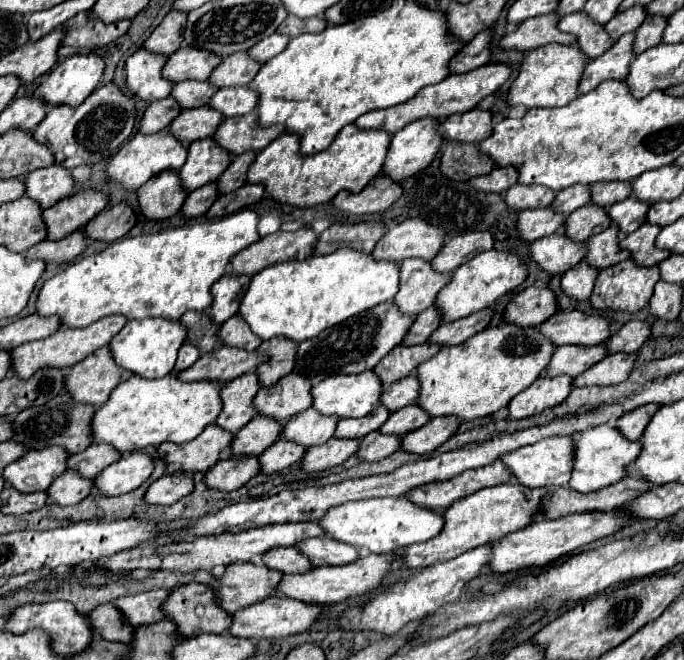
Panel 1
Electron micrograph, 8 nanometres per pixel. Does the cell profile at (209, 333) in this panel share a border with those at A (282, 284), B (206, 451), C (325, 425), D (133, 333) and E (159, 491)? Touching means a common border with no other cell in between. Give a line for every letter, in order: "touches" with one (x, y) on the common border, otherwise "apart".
A: apart
B: apart
C: apart
D: touches (185, 329)
E: apart

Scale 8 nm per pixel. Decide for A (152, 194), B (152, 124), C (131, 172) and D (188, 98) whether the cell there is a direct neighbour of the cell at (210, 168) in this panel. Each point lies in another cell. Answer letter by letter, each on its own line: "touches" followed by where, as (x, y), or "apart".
A: touches (180, 182)
B: apart
C: touches (185, 159)
D: apart

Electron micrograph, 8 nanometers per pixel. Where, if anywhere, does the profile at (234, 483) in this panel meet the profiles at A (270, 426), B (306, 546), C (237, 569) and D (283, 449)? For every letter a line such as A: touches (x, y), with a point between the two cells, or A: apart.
A: touches (243, 456)
B: apart
C: apart
D: touches (258, 464)

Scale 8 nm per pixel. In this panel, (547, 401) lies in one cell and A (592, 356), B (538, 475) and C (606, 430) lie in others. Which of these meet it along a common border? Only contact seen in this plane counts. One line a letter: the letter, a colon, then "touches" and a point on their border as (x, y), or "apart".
A: touches (558, 375)
B: apart
C: apart

